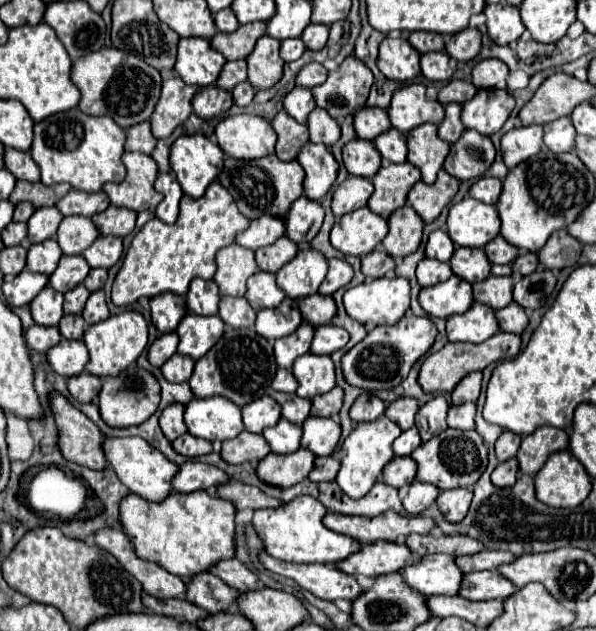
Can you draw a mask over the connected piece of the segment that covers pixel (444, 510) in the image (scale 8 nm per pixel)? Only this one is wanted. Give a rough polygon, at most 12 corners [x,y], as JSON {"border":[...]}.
{"border":[[472,487],[442,491],[436,499],[450,523],[466,517]]}

